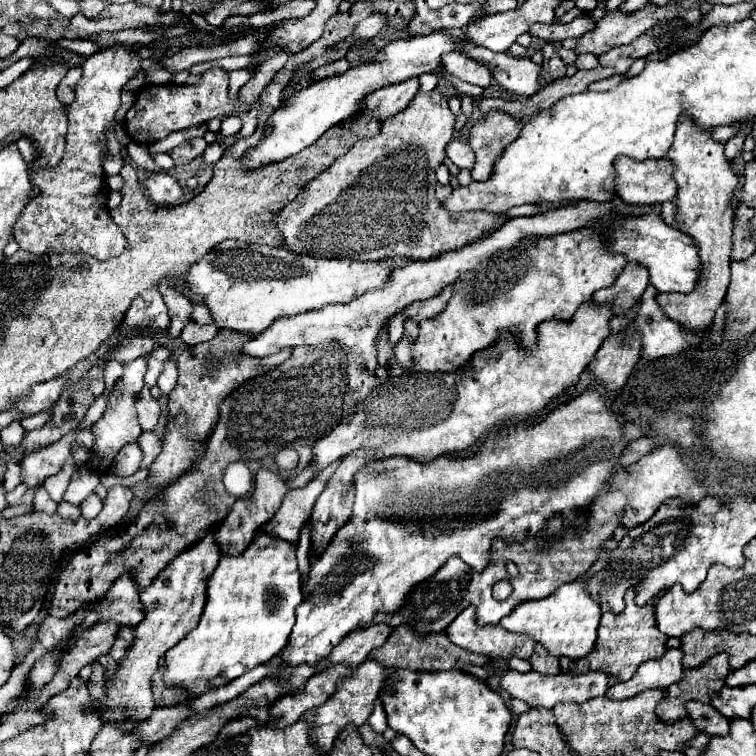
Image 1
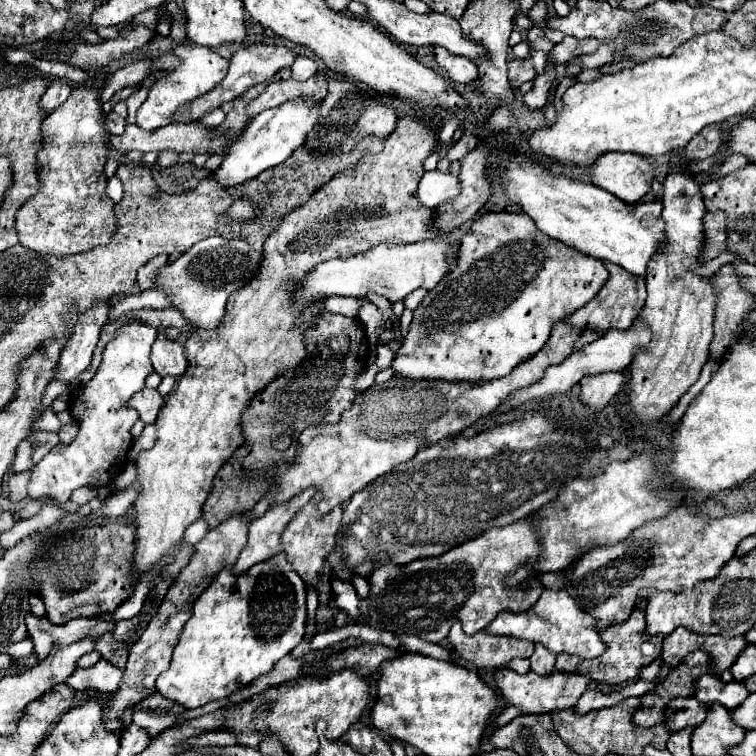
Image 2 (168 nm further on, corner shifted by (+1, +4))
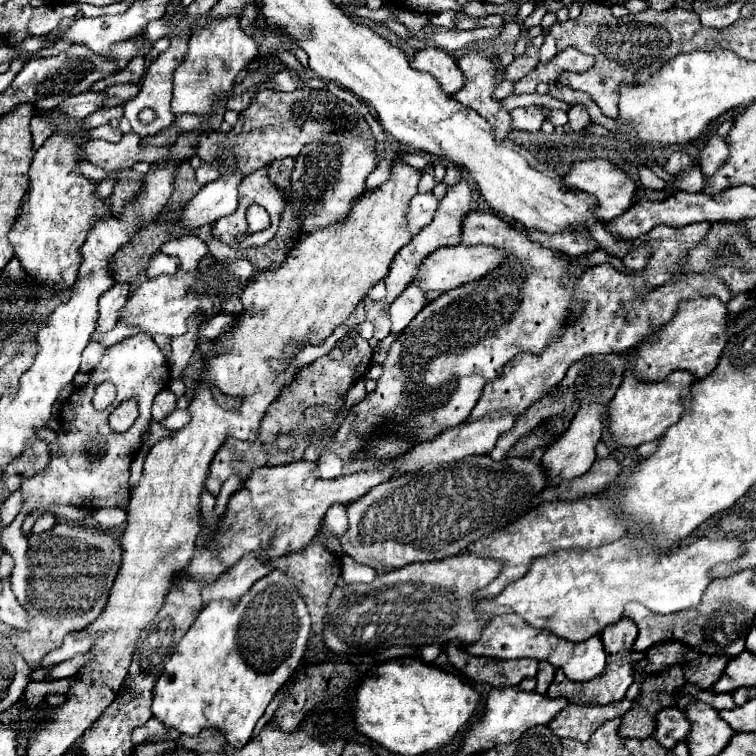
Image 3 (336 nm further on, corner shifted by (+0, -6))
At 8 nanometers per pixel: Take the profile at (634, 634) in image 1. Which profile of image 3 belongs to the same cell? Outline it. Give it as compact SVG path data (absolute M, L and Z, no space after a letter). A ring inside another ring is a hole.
M622 618L618 620L618 624L610 626L610 628L604 628L604 632L600 634L602 636L602 642L606 646L606 654L608 654L608 664L604 668L604 672L588 682L572 682L564 676L564 672L556 670L556 676L548 688L548 696L556 698L556 696L564 696L568 702L580 702L580 704L608 704L608 702L616 702L620 698L624 698L626 690L630 688L630 684L634 682L634 664L644 658L644 654L636 652L632 648L634 644L634 638L638 634L638 628L632 620L628 618Z

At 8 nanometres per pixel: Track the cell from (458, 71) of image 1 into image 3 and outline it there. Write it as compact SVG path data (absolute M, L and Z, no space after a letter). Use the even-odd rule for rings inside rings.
M440 48L420 50L412 58L412 66L416 70L424 70L424 72L432 74L440 82L444 92L456 94L458 90L464 88L464 72L458 68L456 60Z

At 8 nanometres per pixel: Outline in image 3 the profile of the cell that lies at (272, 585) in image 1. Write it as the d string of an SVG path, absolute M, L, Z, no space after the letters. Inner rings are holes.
M272 570L270 574L266 574L264 578L256 580L256 584L238 600L238 602L232 602L232 600L212 600L206 604L206 608L198 614L196 622L192 624L192 628L184 634L184 638L178 642L176 646L176 652L172 654L172 658L166 662L164 666L164 672L162 676L158 678L154 690L152 690L152 696L154 696L154 704L152 704L152 714L154 718L158 718L160 722L172 726L172 728L178 728L182 734L188 734L188 736L196 736L202 728L208 728L208 726L214 726L218 730L224 732L228 744L234 744L234 746L244 746L250 736L252 736L252 730L256 726L256 722L262 718L266 706L270 704L272 696L276 694L276 690L294 674L294 670L300 666L302 658L304 658L304 652L306 652L306 644L308 644L308 638L310 638L310 614L308 614L308 608L304 604L304 600L300 600L300 594L292 582L290 576L284 576L282 570Z

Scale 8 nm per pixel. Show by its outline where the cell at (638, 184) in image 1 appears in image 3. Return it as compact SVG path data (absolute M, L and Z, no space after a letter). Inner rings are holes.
M596 158L596 160L576 162L572 166L572 170L564 176L564 182L572 184L572 188L580 188L582 192L592 194L598 200L596 214L600 214L600 220L604 220L604 222L610 222L610 220L618 218L636 200L636 182L628 174L624 174L614 162L608 162L608 160Z

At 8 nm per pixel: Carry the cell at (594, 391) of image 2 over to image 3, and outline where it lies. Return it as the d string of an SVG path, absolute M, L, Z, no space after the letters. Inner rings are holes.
M582 404L570 424L570 428L564 432L564 436L560 436L542 456L542 464L548 468L548 476L552 480L550 486L556 486L560 484L562 480L568 480L568 478L576 478L584 472L590 470L590 466L594 464L596 460L596 444L600 442L600 436L602 436L602 418L604 418L604 412L606 412L606 406L602 404Z

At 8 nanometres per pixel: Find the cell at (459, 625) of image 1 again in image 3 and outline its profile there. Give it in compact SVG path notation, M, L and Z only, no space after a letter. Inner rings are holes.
M450 642L446 646L450 662L476 682L488 682L490 686L506 684L516 686L522 678L532 678L538 672L538 660L534 658L514 658L514 660L496 660L484 656L472 656L464 650L460 642Z

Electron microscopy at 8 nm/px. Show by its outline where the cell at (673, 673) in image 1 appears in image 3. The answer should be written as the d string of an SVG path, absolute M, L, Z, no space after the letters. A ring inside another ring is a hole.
M618 700L604 706L598 704L568 704L548 726L558 738L574 738L586 742L590 734L612 718L624 716L632 708L630 700Z

